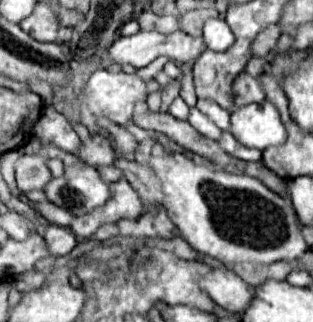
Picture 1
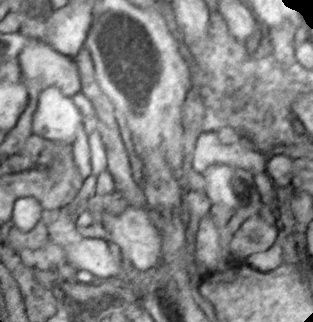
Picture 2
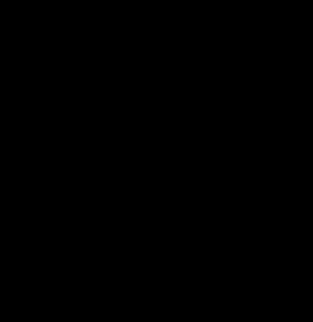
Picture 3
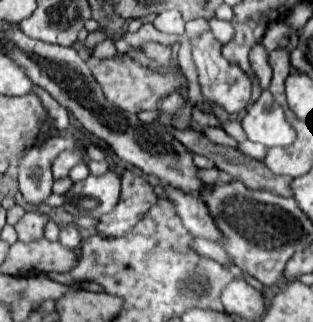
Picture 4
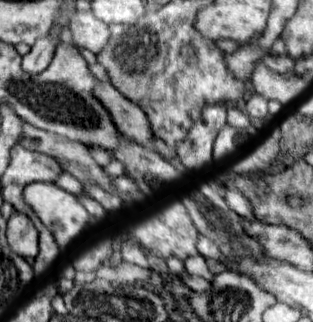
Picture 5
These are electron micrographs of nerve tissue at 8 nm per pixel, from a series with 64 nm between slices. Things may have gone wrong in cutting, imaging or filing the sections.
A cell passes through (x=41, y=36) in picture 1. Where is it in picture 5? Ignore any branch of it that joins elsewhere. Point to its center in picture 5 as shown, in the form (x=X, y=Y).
(x=234, y=307)

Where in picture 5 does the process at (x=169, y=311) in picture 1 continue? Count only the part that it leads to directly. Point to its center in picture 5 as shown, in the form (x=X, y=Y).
(x=118, y=5)

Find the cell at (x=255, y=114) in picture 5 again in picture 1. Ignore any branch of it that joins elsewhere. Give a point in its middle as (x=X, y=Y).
(x=60, y=242)

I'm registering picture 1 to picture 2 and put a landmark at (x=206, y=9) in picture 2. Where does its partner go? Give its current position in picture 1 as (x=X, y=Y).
(x=224, y=306)

